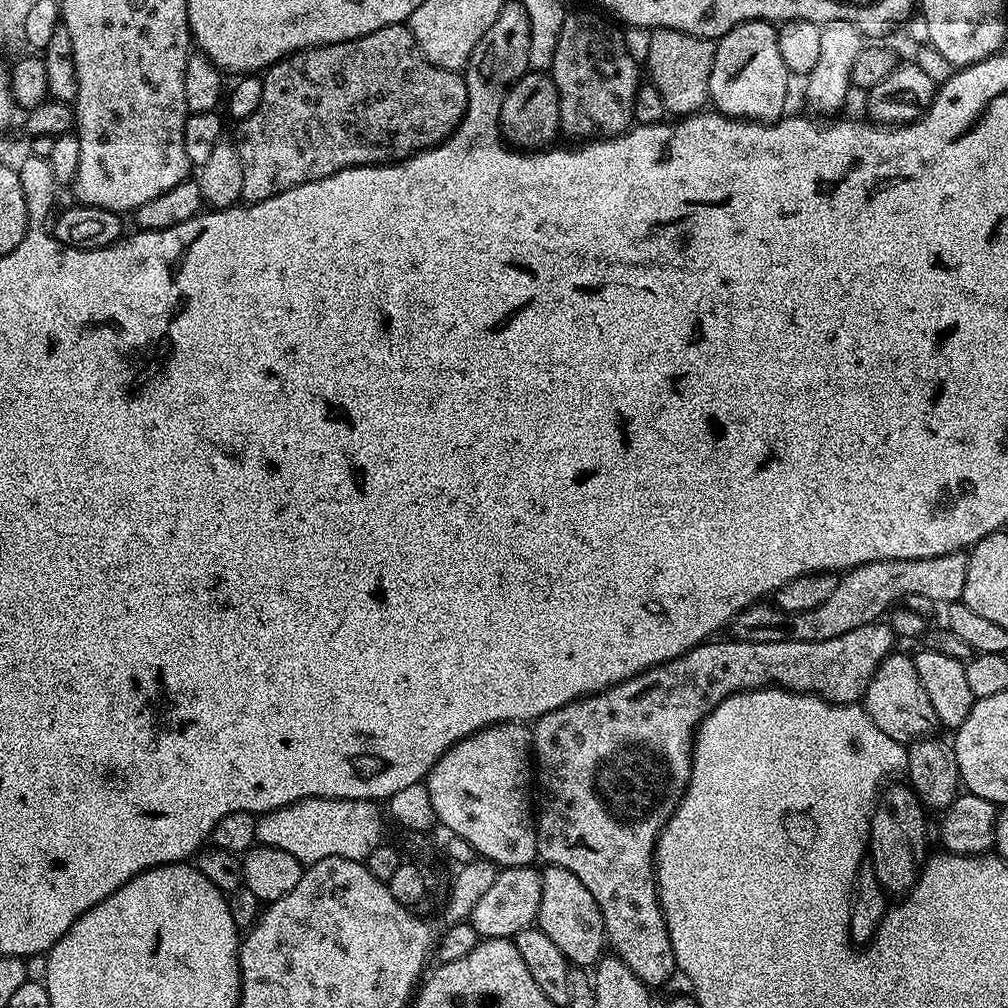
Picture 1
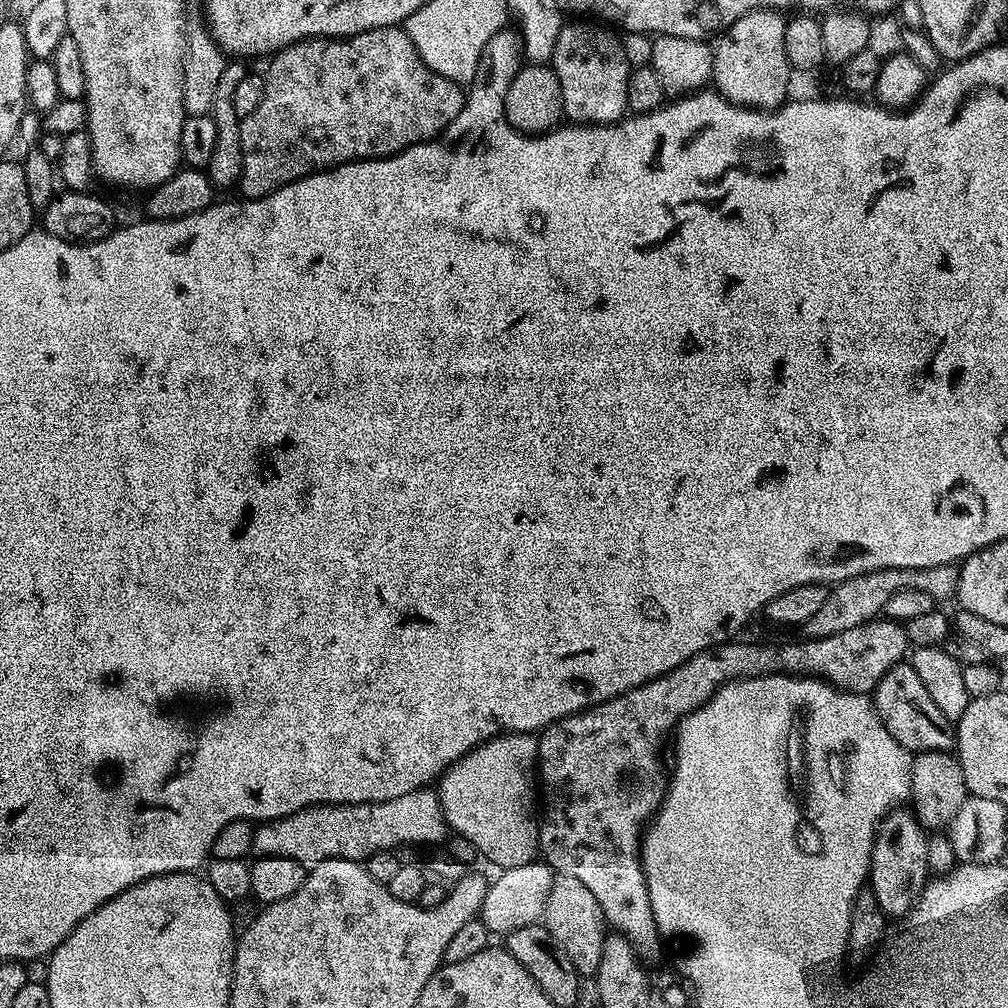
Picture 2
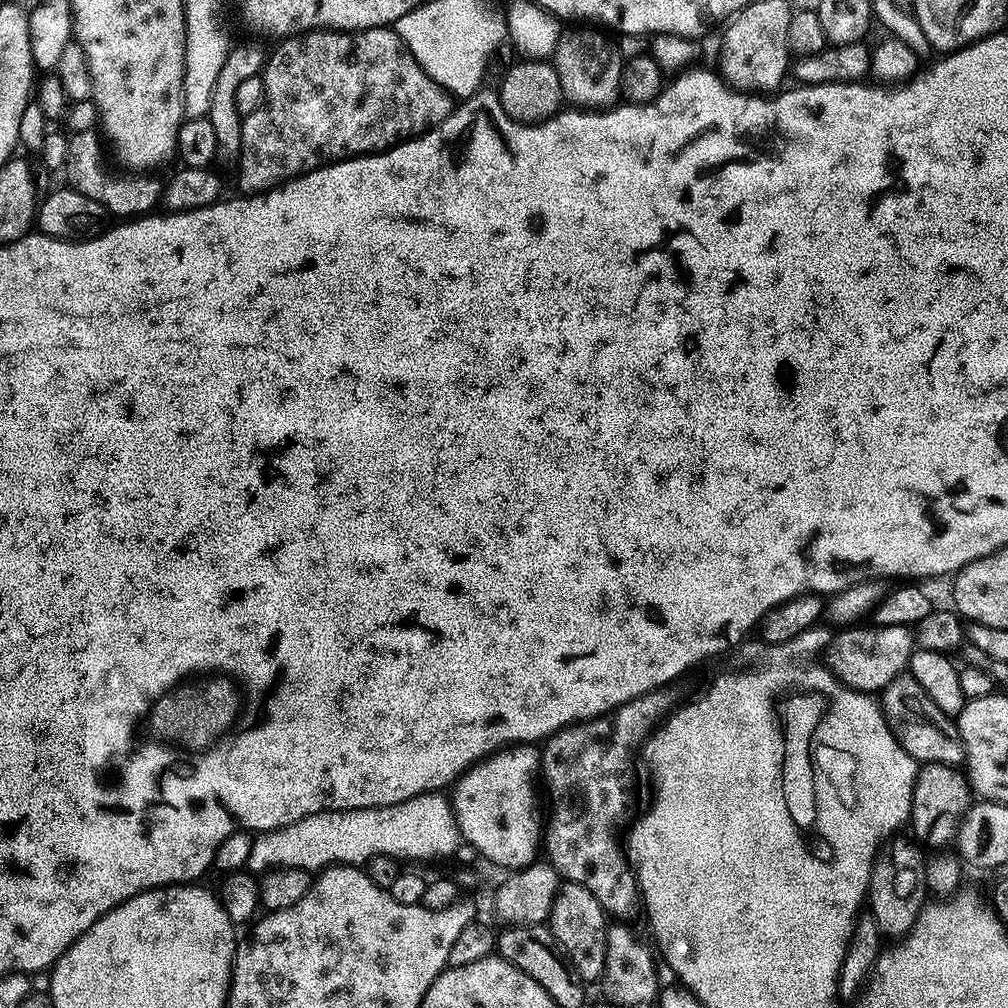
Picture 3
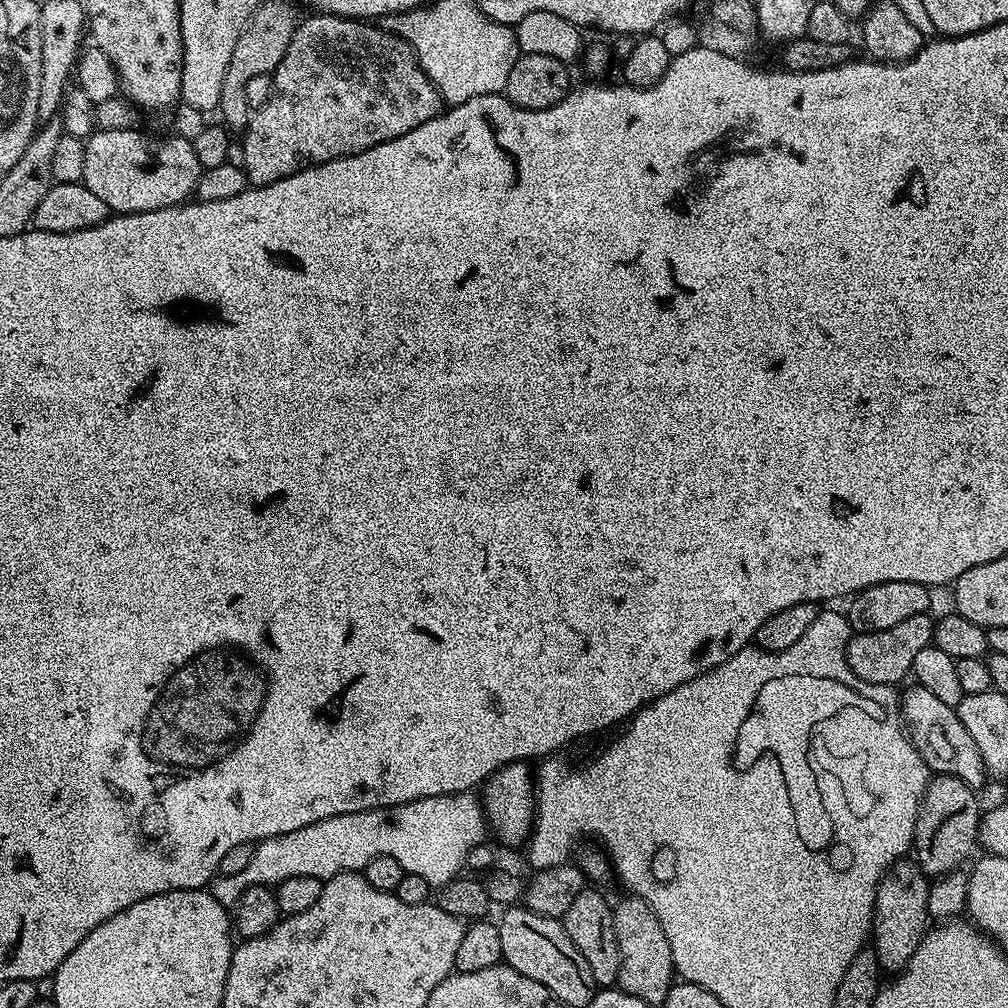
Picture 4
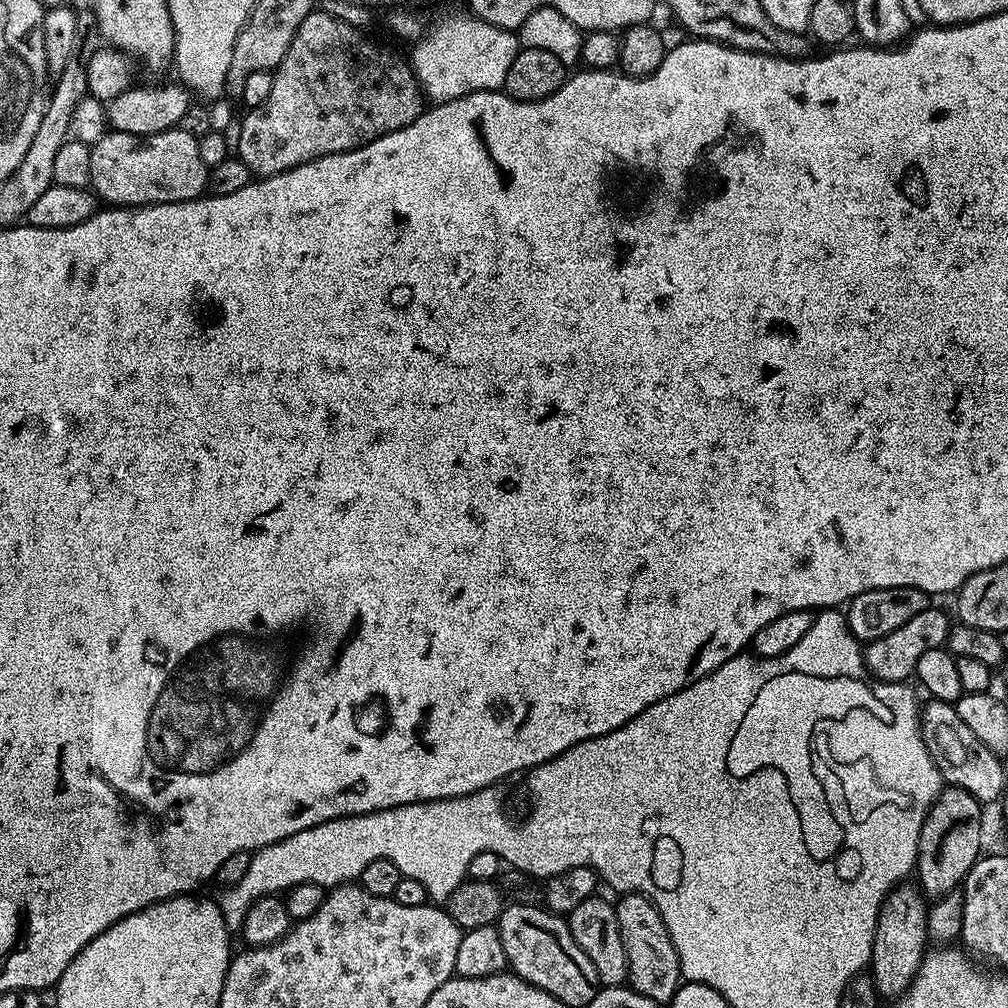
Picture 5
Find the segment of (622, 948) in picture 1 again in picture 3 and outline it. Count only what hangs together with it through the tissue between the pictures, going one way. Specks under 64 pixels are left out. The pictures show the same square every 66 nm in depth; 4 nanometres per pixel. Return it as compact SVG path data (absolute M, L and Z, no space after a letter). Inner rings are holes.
M848 626L835 633L826 649L826 664L836 679L846 686L857 688L859 692L876 694L907 669L908 659L918 644L917 637L909 626L860 627ZM625 706L615 713L614 719L616 719L616 725L611 724L611 719L601 718L599 720L590 720L583 724L572 724L569 728L564 728L561 732L556 732L555 735L549 737L547 742L542 748L542 776L543 779L548 779L548 784L553 788L554 791L560 795L560 817L556 820L556 825L552 829L547 829L546 832L546 850L548 848L550 852L550 863L557 872L560 873L561 877L565 881L571 882L573 884L581 884L586 890L590 890L590 894L594 894L594 898L598 898L598 902L604 907L604 911L611 914L616 918L624 918L628 911L631 910L635 904L638 904L638 889L636 887L636 873L632 871L631 864L628 863L627 855L622 851L622 844L616 841L616 832L612 827L616 824L616 819L624 812L624 784L622 778L624 776L624 771L628 768L628 747L636 740L636 732L643 733L645 731L644 724L639 720L638 717L632 716L633 709L631 707ZM572 795L580 796L580 812L575 812L572 809Z

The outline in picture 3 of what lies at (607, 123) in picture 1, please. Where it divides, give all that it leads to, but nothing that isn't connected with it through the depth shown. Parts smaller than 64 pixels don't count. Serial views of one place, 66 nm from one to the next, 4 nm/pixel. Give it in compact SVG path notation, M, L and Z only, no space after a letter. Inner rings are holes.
M592 31L596 32L572 32L569 36L567 33L556 48L554 63L558 78L562 82L564 99L572 106L612 106L621 95L625 61L621 59L617 45L608 41L603 31Z

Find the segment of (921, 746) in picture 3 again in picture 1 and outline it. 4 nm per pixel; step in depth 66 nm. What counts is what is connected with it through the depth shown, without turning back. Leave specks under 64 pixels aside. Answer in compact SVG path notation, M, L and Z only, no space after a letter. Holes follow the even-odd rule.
M900 650L893 651L892 655L880 663L866 690L862 706L868 711L868 717L874 722L874 726L882 730L882 734L894 738L902 745L921 738L935 737L936 728L941 727L930 697L926 695L926 690L922 690L915 659L911 655L903 656Z

